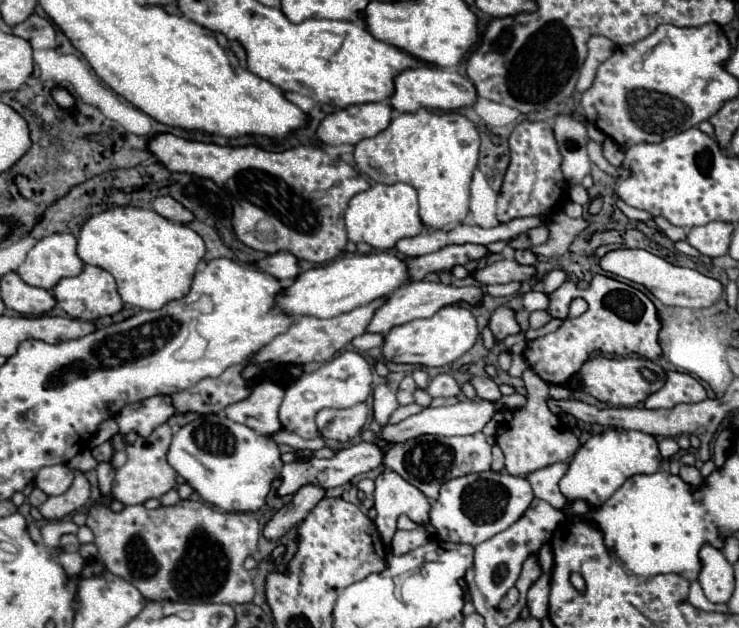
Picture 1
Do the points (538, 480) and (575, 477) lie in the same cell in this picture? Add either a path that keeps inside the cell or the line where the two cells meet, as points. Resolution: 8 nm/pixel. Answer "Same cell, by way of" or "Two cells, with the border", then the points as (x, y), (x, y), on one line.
Two cells, with the border (568, 461), (568, 469), (558, 484), (560, 492), (569, 503), (576, 500), (584, 500), (591, 508)

